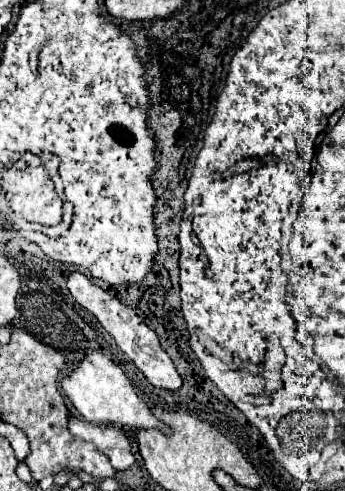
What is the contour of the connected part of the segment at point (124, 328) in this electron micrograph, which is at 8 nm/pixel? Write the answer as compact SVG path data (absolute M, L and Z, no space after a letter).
M72 272L68 276L68 290L74 296L74 300L84 308L90 310L98 322L106 328L106 332L116 340L116 344L120 346L120 350L124 354L130 356L130 360L138 366L138 370L146 376L146 380L156 386L156 388L164 388L164 390L178 390L182 386L182 378L176 372L170 356L162 350L158 336L152 328L148 328L144 324L144 320L124 302L120 302L110 290L104 290L100 286L96 286L90 278L86 278L82 272Z

